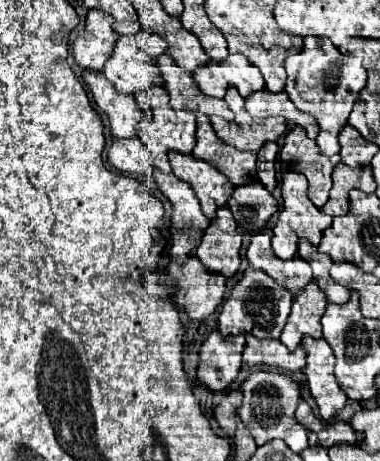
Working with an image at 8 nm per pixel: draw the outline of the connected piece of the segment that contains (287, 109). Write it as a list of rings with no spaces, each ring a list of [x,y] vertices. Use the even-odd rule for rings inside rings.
[[[260,90],[246,98],[246,112],[252,118],[266,118],[266,116],[282,116],[288,122],[302,126],[308,132],[308,138],[318,136],[318,122],[310,116],[300,112],[288,98],[286,92],[272,94],[268,90]]]

